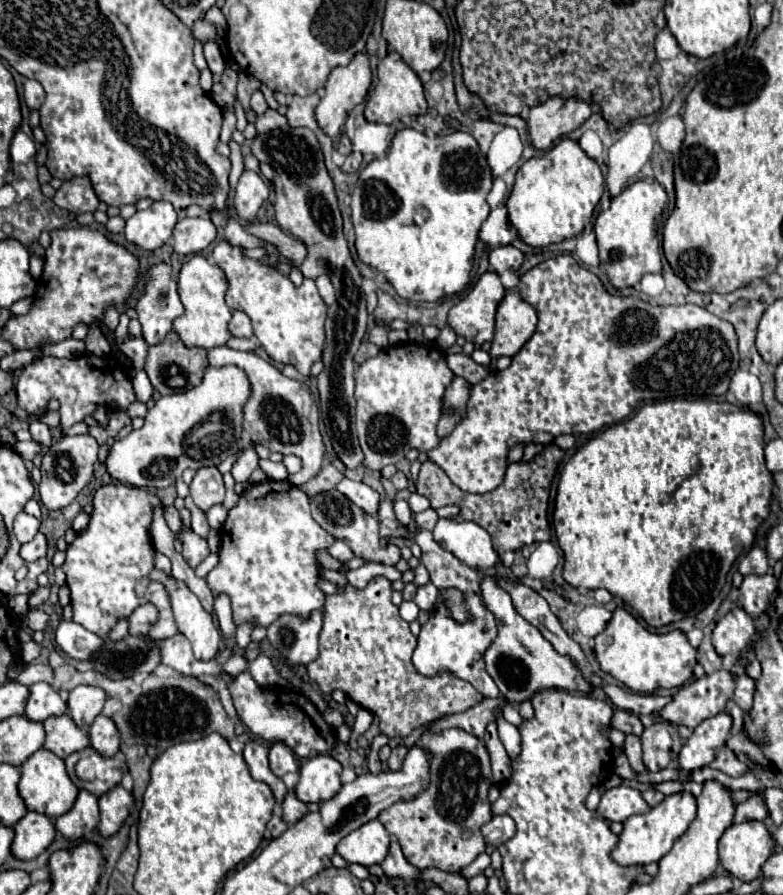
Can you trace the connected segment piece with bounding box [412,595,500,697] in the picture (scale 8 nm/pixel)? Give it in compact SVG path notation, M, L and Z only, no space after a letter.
M466 595L466 607L472 613L472 621L458 625L452 617L450 611L442 601L436 603L430 621L422 627L418 635L418 645L412 655L412 663L416 671L424 677L436 677L442 673L452 673L458 679L464 679L472 683L476 691L480 691L484 697L500 697L498 687L494 685L492 677L484 669L484 651L488 649L488 643L496 637L496 621L494 615L480 603L478 595Z

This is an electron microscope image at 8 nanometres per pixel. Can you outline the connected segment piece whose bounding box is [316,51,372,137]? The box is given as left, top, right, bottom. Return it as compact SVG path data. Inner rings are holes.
M360 51L360 55L354 55L346 67L334 67L332 69L332 73L328 75L328 83L326 83L326 95L322 97L320 105L316 107L316 121L326 135L336 137L340 133L340 129L346 121L346 115L358 103L364 101L364 97L370 89L370 83L372 83L372 71L370 71L370 55L368 53Z

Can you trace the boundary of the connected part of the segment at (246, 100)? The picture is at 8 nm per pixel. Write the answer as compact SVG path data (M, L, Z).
M241 72L237 84L237 99L241 103L248 123L255 123L257 115L250 107L250 98L256 90L259 90L261 83L251 75Z

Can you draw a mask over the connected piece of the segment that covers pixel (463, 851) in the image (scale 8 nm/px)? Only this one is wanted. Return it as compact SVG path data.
M446 729L438 735L422 733L418 745L430 751L432 765L430 765L428 789L412 801L394 803L378 819L388 829L388 833L398 839L408 863L412 863L418 869L436 867L440 871L458 873L462 867L470 865L480 853L484 853L484 847L486 847L480 827L492 819L492 809L490 809L490 801L488 801L488 789L492 787L490 757L488 757L484 743L480 743L480 739L476 739L474 735L470 735L462 729Z

